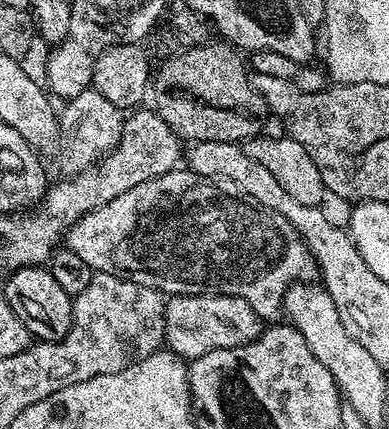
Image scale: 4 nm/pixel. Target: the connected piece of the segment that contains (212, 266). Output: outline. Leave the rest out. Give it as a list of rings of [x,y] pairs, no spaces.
[[[177,169],[157,179],[142,181],[142,185],[134,185],[134,189],[126,189],[126,193],[114,197],[114,201],[110,201],[90,213],[86,213],[74,226],[68,228],[66,232],[66,247],[67,250],[78,253],[78,257],[82,257],[82,261],[86,261],[86,265],[91,267],[93,272],[111,271],[123,276],[131,273],[137,280],[146,284],[147,287],[153,287],[155,291],[161,292],[168,297],[194,294],[202,294],[209,297],[231,297],[237,295],[245,299],[258,312],[263,312],[265,310],[264,307],[270,306],[271,303],[279,304],[284,298],[284,292],[292,286],[294,281],[311,280],[318,271],[316,260],[313,259],[299,233],[292,227],[292,222],[286,217],[271,211],[265,211],[259,203],[249,201],[245,198],[244,190],[237,183],[229,181],[229,179],[207,179],[187,169]]]

